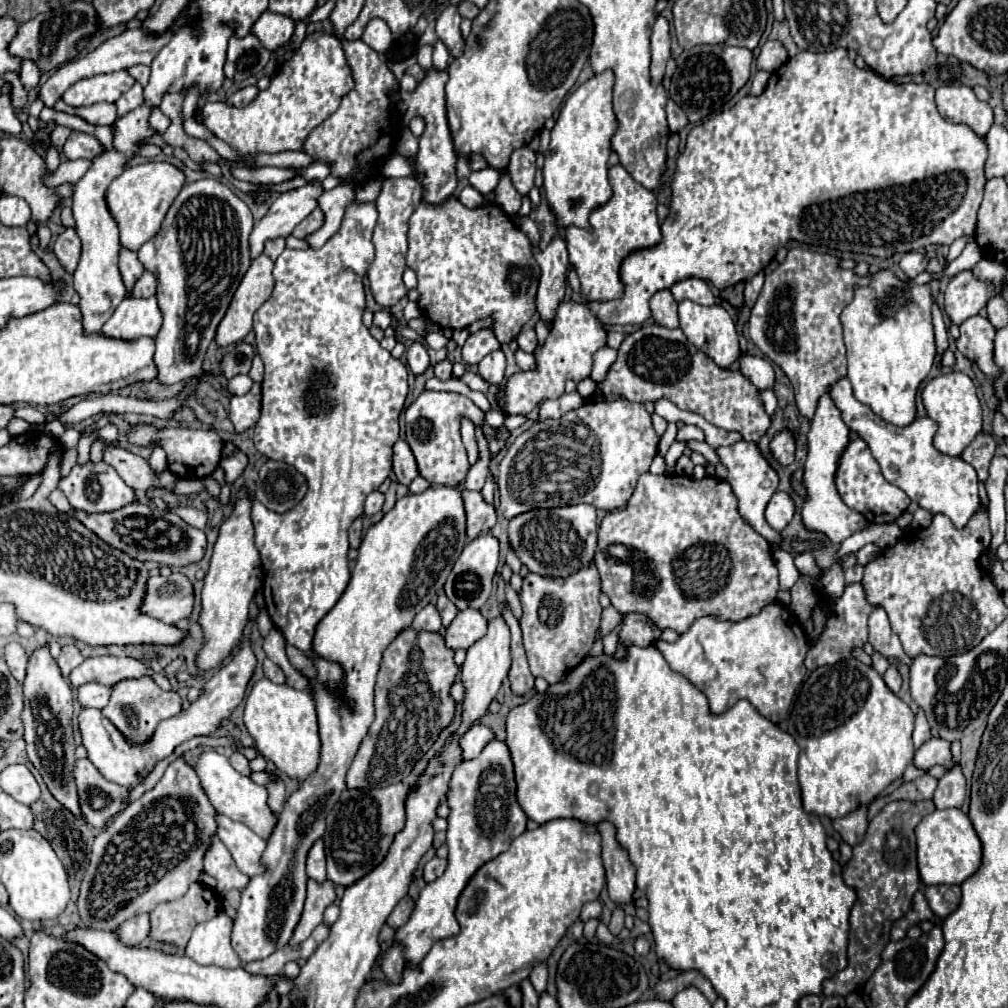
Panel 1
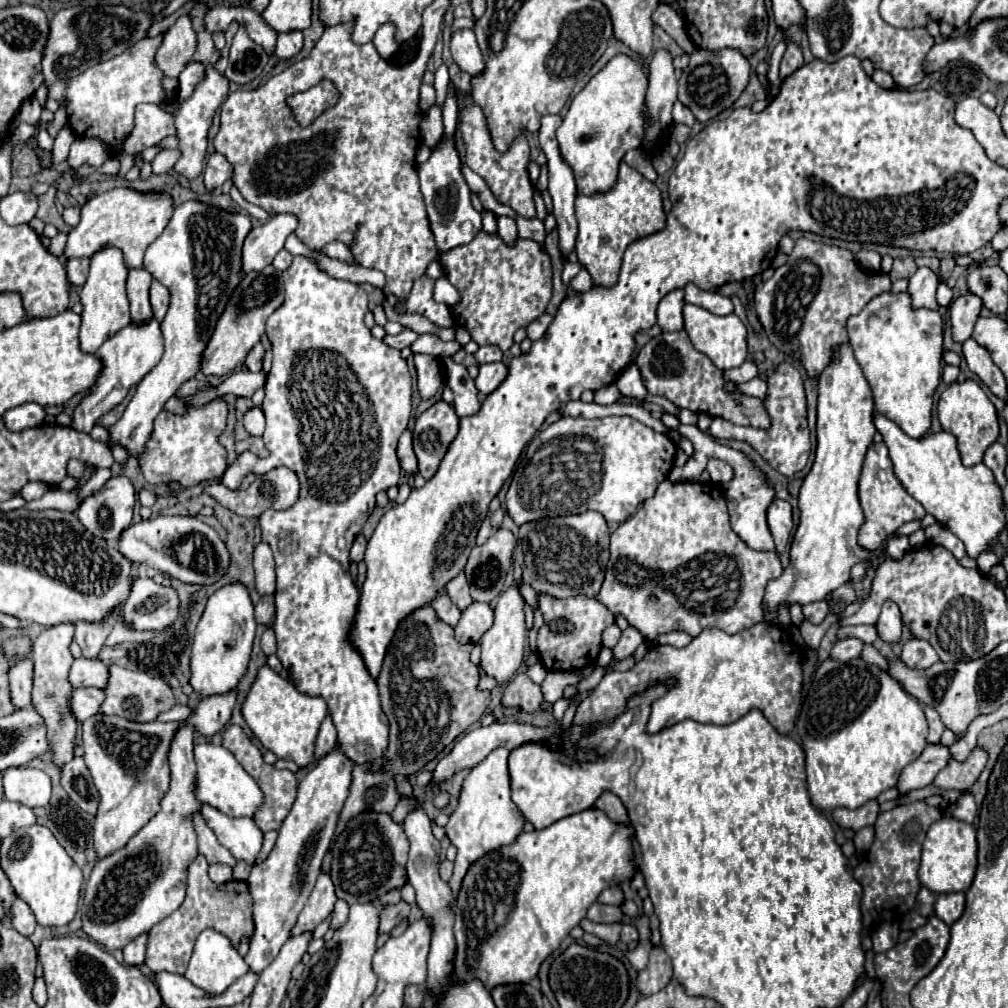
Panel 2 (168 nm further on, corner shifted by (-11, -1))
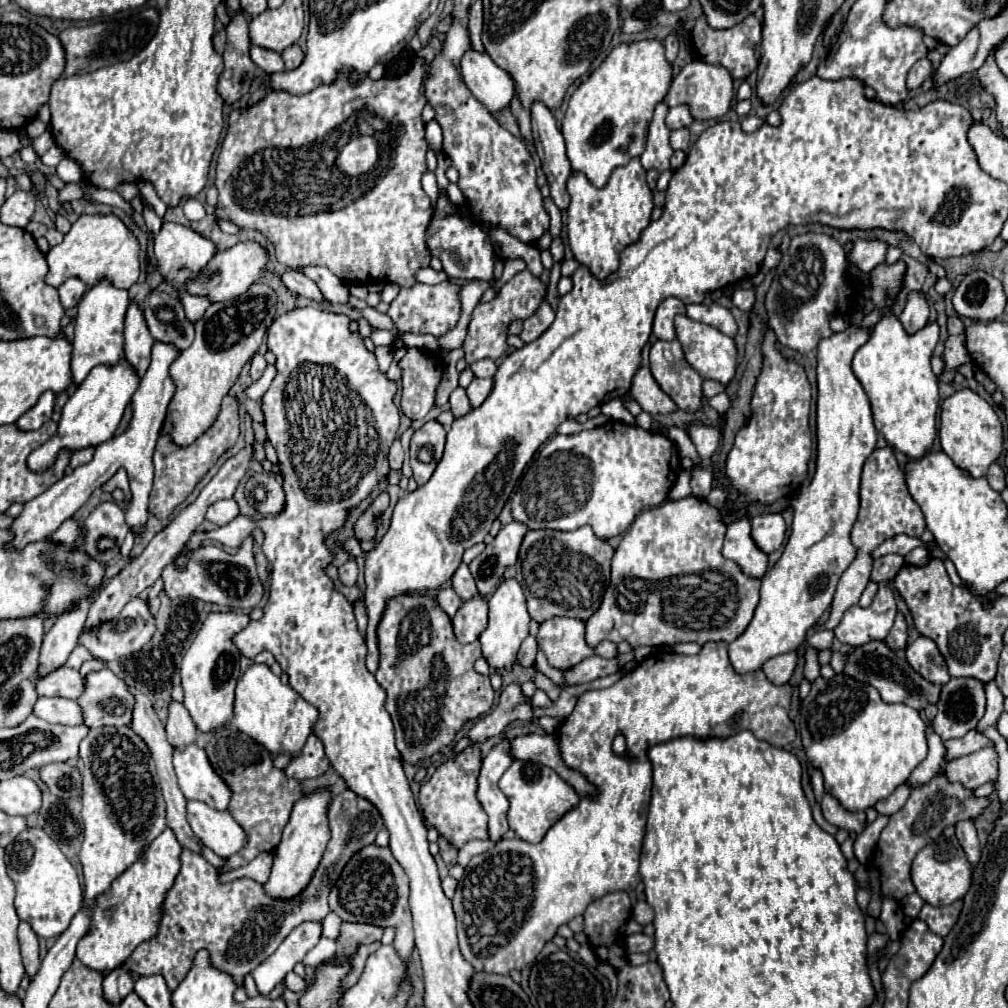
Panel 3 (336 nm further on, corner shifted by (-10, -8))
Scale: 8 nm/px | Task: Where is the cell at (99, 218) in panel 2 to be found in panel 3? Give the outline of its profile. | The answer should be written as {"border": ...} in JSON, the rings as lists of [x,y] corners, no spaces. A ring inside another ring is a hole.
{"border":[[[93,213],[93,215],[81,215],[71,231],[65,235],[63,243],[53,247],[47,253],[49,263],[49,275],[47,283],[53,287],[59,287],[69,277],[79,277],[87,285],[95,285],[101,277],[109,277],[111,283],[119,289],[129,289],[137,283],[141,273],[139,263],[139,241],[129,231],[129,227],[113,213]]]}

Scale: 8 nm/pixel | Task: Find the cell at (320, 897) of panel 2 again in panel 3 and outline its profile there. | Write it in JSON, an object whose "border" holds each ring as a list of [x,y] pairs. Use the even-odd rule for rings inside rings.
{"border":[[[305,921],[299,927],[295,927],[279,945],[279,949],[267,957],[255,971],[253,979],[257,983],[257,991],[261,995],[269,995],[283,979],[285,975],[307,955],[309,949],[313,949],[321,937],[323,925],[321,921]]]}

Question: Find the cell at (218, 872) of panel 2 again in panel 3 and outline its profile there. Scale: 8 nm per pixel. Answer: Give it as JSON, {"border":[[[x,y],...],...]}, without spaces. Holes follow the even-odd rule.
{"border":[[[263,851],[251,863],[243,865],[239,869],[231,869],[227,873],[219,873],[219,881],[229,883],[239,877],[249,877],[249,879],[255,879],[257,883],[265,883],[269,877],[269,871],[271,871],[271,863],[273,863],[273,855],[269,851]]]}

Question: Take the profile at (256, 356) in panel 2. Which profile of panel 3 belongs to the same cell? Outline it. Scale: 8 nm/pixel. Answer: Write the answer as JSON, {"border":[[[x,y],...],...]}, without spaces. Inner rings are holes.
{"border":[[[255,353],[255,357],[251,359],[251,379],[257,381],[257,379],[263,375],[265,367],[267,367],[267,363],[265,363],[263,355],[261,355],[261,353]]]}

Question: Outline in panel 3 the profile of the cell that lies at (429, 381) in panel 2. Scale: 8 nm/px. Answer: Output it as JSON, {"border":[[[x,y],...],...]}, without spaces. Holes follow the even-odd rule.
{"border":[[[409,349],[407,355],[399,361],[399,365],[401,365],[401,371],[403,371],[403,377],[401,377],[401,385],[403,385],[401,409],[411,419],[423,419],[435,405],[435,391],[437,391],[437,385],[441,381],[443,367],[437,361],[433,361],[421,349]]]}

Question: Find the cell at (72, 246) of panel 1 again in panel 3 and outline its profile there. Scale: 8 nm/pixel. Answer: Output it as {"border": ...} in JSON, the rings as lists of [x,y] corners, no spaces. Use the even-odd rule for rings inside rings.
{"border":[[[69,277],[61,287],[59,287],[59,297],[65,309],[71,309],[79,303],[79,299],[83,297],[87,285],[79,279],[79,277]]]}

